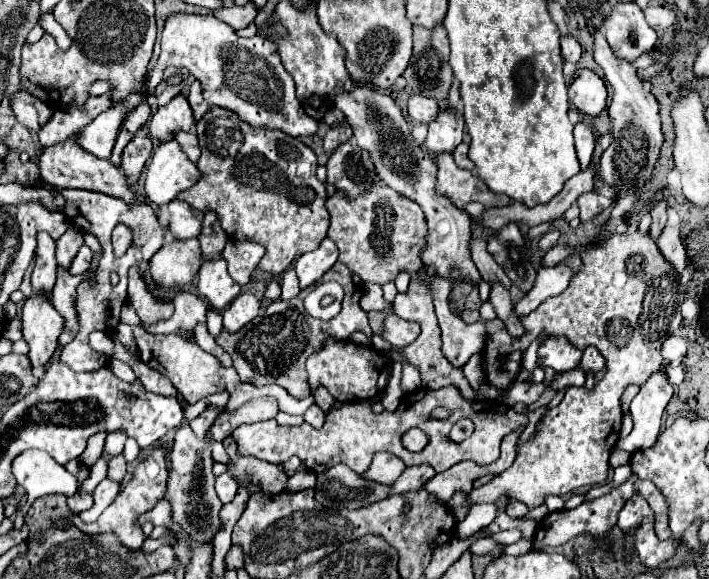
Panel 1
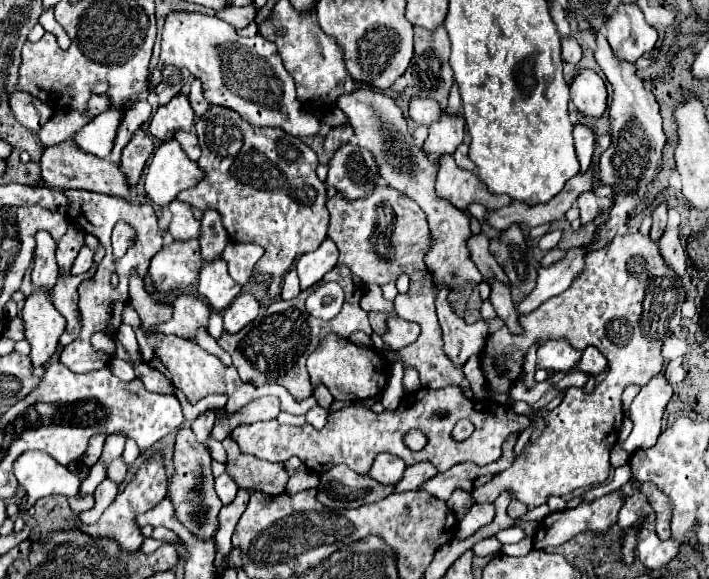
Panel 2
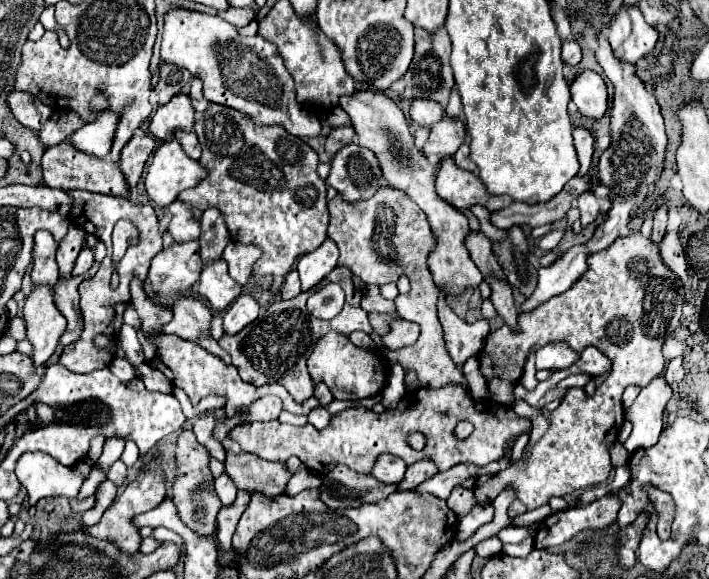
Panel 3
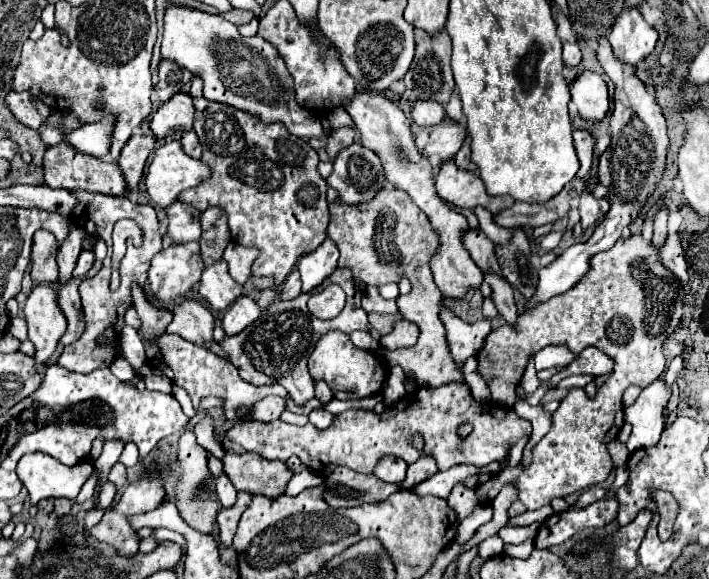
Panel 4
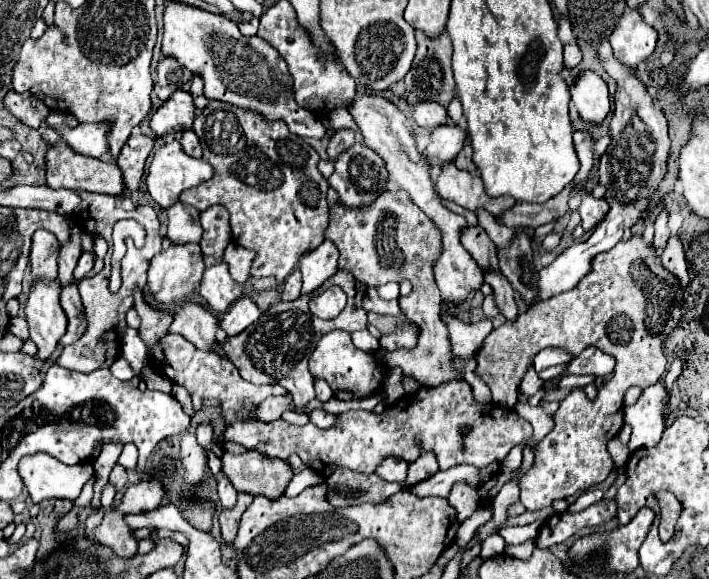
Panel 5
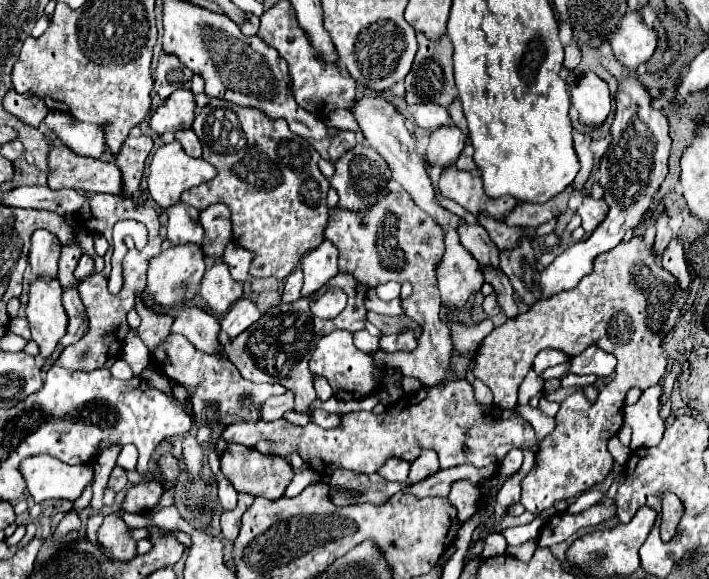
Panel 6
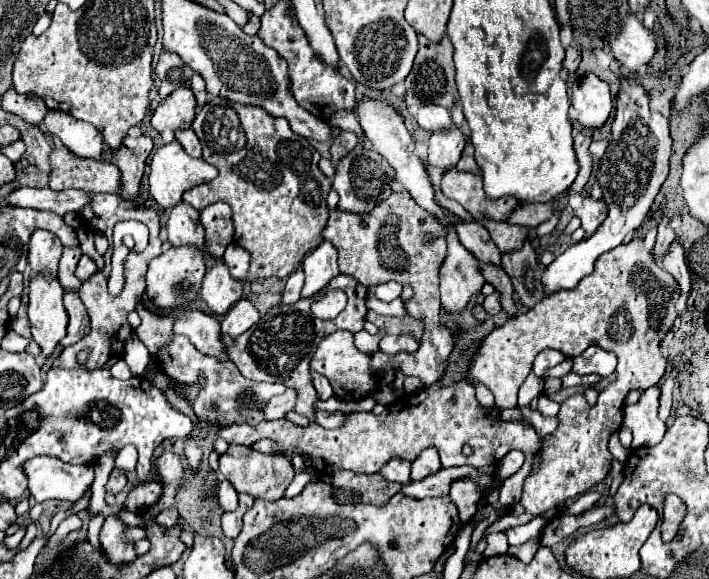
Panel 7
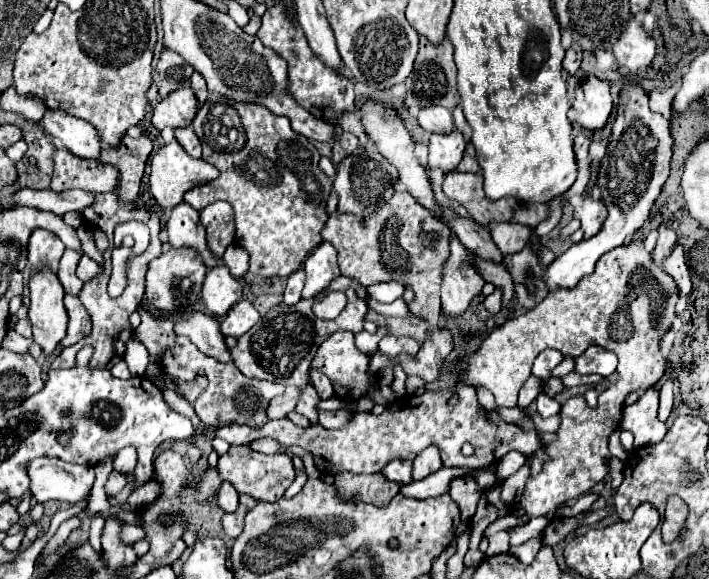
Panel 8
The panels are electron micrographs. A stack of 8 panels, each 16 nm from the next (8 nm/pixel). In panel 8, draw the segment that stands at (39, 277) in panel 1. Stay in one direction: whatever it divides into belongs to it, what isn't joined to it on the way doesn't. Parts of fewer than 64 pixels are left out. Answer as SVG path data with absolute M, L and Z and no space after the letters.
M38 228L36 232L32 232L30 242L28 242L28 260L32 264L32 270L42 268L44 264L48 264L52 270L56 270L58 260L62 258L64 250L66 250L66 246L54 232Z

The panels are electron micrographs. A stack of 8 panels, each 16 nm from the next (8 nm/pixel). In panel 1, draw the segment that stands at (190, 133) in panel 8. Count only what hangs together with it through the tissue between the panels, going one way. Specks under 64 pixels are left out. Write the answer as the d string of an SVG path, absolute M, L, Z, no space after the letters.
M178 132L176 140L192 162L196 162L200 158L200 146L198 146L198 138L194 132Z

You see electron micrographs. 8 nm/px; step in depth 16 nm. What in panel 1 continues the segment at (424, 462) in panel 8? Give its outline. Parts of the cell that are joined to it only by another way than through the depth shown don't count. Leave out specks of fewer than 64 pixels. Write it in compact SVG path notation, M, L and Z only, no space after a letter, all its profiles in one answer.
M428 464L410 466L410 468L404 470L404 474L400 476L400 480L396 480L396 484L392 484L392 494L420 490L422 484L428 482L434 474L436 474L436 470L432 466L428 466Z

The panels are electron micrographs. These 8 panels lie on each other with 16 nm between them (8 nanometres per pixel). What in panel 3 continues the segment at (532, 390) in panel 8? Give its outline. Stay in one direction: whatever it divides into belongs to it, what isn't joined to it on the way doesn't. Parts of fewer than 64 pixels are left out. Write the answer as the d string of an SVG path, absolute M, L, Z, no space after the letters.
M532 350L528 355L528 360L526 361L524 367L524 375L521 378L522 385L528 390L532 391L538 385L539 381L536 379L536 368L535 368L535 355L536 352Z

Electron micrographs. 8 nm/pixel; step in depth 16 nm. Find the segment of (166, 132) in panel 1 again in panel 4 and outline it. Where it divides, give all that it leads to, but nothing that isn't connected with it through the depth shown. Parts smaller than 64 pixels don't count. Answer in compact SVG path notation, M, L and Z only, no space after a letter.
M176 92L164 102L152 116L150 128L158 138L164 138L176 130L192 130L196 110L188 92Z

